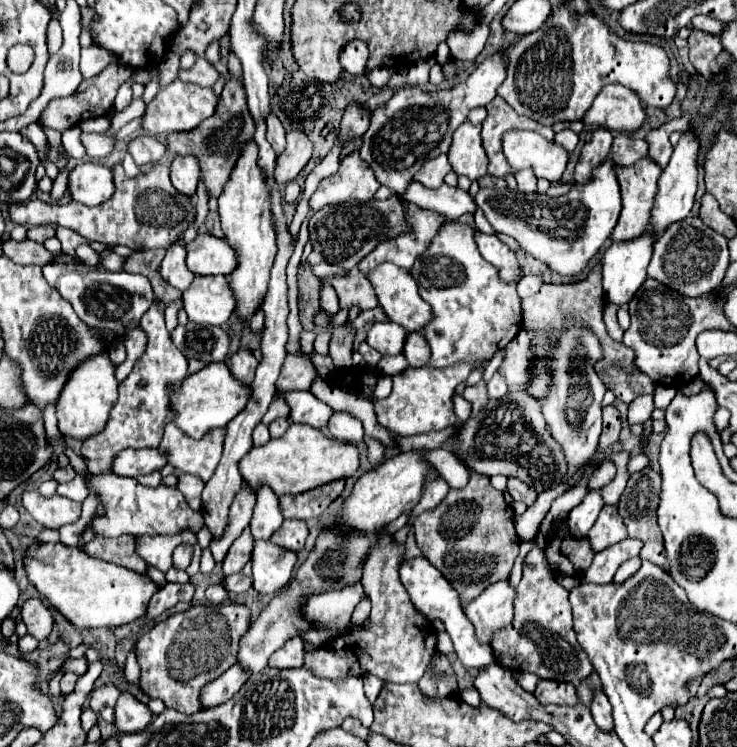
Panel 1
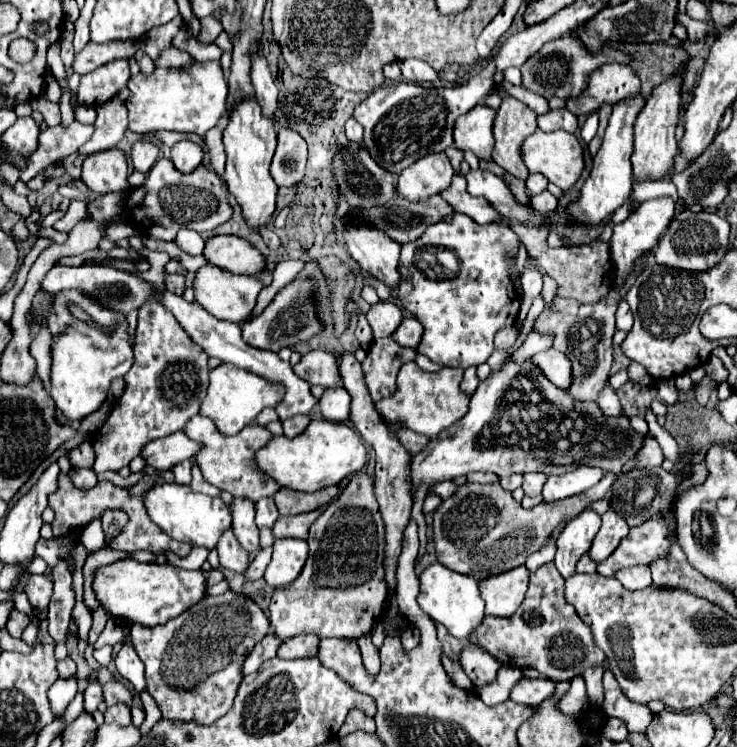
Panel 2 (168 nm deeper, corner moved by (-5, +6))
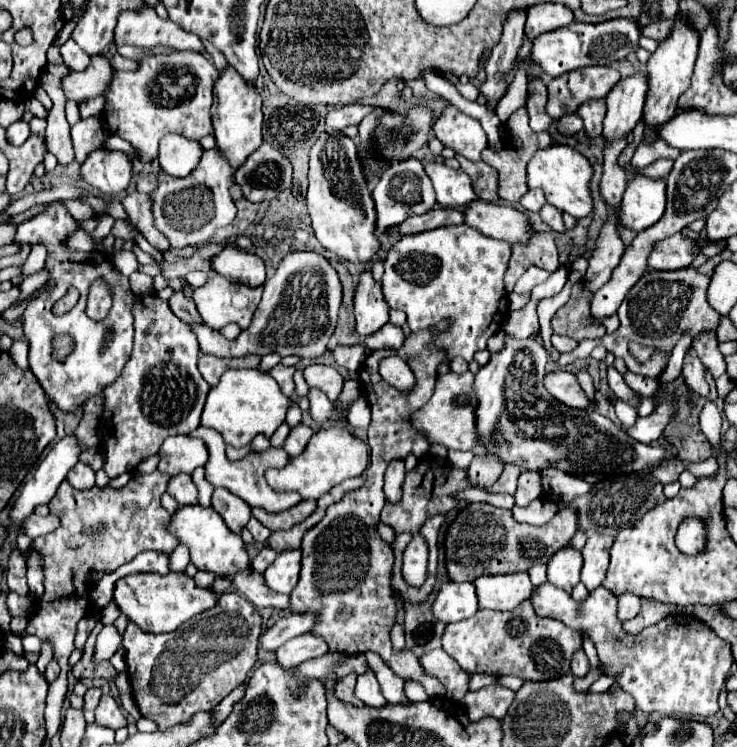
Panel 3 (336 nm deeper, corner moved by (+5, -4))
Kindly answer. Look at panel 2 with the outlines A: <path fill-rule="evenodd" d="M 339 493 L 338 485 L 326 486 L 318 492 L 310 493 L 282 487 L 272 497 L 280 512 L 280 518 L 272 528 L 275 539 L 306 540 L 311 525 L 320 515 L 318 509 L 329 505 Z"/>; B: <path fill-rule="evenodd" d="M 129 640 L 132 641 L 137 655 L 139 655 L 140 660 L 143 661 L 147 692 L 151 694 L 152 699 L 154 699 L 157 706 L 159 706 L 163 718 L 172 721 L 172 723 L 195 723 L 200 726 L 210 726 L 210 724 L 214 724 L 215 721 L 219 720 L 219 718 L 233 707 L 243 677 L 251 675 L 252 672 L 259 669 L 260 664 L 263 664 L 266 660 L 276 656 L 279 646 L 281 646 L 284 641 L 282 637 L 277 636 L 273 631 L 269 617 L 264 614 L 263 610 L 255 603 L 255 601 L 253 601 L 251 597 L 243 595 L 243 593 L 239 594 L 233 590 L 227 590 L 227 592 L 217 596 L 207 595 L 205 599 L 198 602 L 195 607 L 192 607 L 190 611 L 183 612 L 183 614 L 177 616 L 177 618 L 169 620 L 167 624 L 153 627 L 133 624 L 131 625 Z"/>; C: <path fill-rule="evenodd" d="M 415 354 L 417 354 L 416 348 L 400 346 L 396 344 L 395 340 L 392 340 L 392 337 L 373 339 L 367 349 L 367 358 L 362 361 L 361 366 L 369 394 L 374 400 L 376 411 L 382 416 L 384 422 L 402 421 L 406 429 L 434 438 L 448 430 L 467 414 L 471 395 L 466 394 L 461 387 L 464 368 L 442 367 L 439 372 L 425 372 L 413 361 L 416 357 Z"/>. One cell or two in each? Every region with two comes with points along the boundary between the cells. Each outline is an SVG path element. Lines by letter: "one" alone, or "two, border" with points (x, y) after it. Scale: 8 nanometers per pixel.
A: two, border (317, 509), (298, 513), (280, 516)
B: two, border (271, 629), (248, 652), (241, 667), (241, 672), (244, 676)
C: two, border (412, 361), (407, 361), (398, 370), (394, 393), (383, 397), (375, 403)

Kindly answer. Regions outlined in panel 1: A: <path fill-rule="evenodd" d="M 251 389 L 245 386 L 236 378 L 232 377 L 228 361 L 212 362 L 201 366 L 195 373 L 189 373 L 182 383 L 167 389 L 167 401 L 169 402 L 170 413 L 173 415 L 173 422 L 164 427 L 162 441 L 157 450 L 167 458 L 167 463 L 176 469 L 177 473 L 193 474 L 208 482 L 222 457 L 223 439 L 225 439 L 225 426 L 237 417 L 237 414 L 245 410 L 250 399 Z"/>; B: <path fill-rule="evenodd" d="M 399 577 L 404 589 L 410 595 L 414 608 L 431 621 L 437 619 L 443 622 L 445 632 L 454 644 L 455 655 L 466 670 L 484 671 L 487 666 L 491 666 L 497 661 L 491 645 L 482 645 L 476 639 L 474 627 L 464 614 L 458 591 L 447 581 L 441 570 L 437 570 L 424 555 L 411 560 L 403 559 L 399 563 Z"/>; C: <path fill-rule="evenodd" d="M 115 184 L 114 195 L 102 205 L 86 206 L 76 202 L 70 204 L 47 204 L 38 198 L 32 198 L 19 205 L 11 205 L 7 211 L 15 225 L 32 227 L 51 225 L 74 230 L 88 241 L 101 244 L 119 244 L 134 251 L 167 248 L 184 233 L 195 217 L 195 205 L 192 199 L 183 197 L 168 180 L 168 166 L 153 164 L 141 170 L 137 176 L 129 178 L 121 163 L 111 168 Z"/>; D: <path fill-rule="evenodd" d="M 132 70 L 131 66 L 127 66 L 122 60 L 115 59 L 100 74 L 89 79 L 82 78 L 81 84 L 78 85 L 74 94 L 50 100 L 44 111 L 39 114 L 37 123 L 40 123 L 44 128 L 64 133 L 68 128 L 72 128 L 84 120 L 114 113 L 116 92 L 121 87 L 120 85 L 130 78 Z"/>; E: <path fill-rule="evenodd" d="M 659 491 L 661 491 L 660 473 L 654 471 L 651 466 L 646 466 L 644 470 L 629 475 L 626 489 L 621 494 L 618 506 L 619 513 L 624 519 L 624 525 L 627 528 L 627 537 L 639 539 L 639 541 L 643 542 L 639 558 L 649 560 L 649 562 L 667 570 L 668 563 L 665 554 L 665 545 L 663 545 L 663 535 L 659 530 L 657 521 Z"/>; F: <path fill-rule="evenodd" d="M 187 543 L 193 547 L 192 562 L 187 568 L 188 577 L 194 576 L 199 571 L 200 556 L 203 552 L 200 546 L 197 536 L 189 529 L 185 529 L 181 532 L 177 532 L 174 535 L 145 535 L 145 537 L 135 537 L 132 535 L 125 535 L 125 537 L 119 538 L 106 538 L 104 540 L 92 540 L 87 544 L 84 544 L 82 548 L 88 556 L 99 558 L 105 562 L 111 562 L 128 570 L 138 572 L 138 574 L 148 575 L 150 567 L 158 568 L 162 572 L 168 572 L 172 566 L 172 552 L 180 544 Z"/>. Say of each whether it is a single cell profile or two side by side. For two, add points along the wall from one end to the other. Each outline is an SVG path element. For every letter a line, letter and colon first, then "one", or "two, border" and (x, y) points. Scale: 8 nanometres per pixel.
A: two, border (172, 423), (184, 433), (197, 438), (214, 427), (224, 429)
B: one
C: one
D: one
E: one
F: two, border (136, 537), (136, 551), (150, 566)

